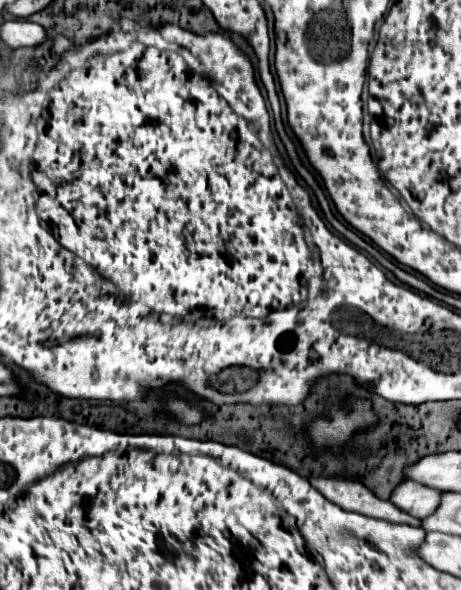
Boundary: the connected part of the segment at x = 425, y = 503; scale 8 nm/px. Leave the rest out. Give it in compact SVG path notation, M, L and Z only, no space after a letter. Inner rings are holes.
M414 480L402 482L394 492L390 502L396 504L400 510L408 512L414 518L426 518L434 514L434 510L440 506L442 492L424 484L416 484Z

